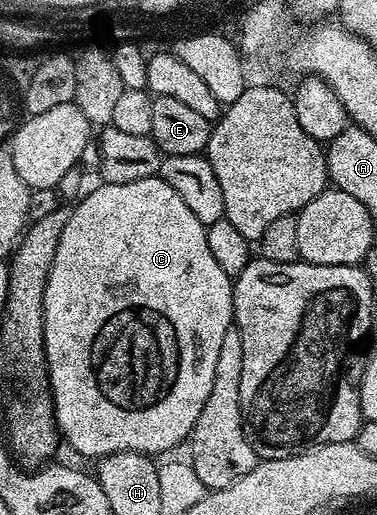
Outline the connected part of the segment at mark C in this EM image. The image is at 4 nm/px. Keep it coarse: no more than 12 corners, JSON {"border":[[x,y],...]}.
{"border":[[162,179],[73,204],[45,374],[78,455],[190,438],[232,276]]}

